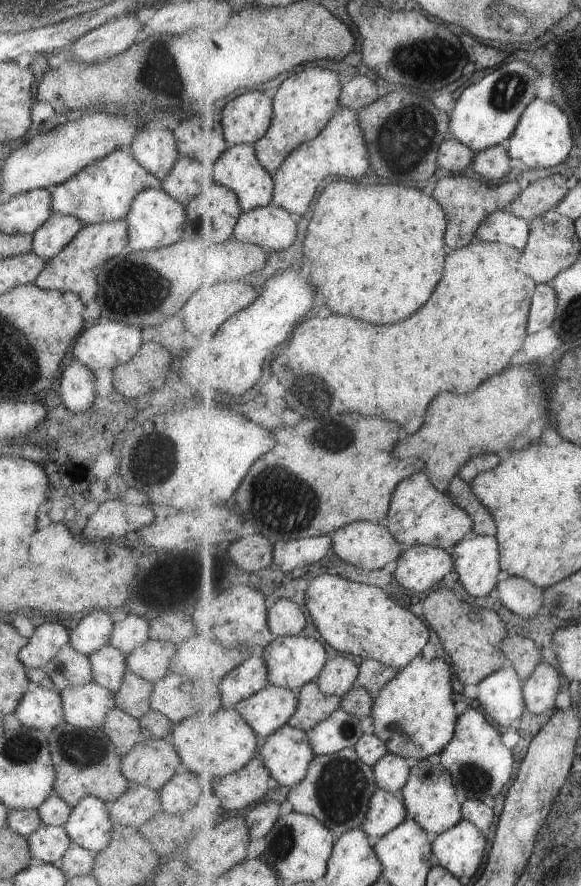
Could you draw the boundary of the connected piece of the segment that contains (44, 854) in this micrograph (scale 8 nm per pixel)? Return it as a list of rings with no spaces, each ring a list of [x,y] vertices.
[[[39,825],[26,836],[29,854],[36,863],[54,863],[70,847],[62,825]]]

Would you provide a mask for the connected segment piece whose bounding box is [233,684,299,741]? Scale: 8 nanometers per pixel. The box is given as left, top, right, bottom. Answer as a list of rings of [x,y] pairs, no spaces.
[[[268,684],[262,691],[235,704],[233,709],[241,713],[263,741],[290,722],[298,704],[296,691]]]

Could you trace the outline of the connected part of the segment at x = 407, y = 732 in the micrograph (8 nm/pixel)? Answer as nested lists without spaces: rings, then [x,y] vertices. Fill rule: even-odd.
[[[418,656],[405,668],[402,668],[399,674],[393,680],[390,680],[383,687],[383,690],[374,697],[370,714],[374,724],[373,732],[385,742],[389,753],[422,761],[430,758],[430,756],[441,754],[448,747],[455,736],[457,723],[451,680],[453,680],[451,666],[445,660],[438,657],[426,660],[424,657]]]

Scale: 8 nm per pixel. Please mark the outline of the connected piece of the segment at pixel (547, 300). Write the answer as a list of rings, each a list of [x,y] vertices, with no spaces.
[[[538,284],[528,318],[528,334],[551,327],[557,316],[558,304],[558,292],[553,285]]]

